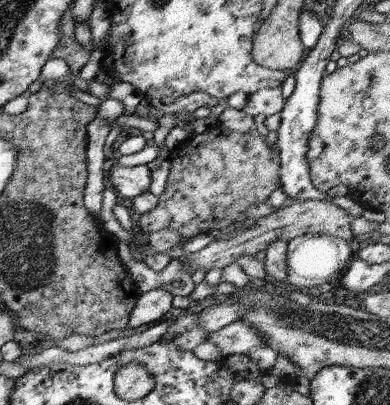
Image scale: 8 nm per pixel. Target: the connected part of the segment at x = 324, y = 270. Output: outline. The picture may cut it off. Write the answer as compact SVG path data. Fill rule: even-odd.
M303 234L302 236L297 236L292 240L289 240L287 243L287 252L286 252L286 260L285 266L287 266L287 274L285 274L285 280L281 280L281 282L285 282L286 284L290 284L298 288L299 290L303 287L305 288L315 288L315 286L322 286L325 283L335 285L339 278L341 278L341 274L347 270L347 262L351 259L351 255L354 253L355 246L354 241L348 242L347 240L343 240L343 238L337 238L337 236L333 236L333 234Z

